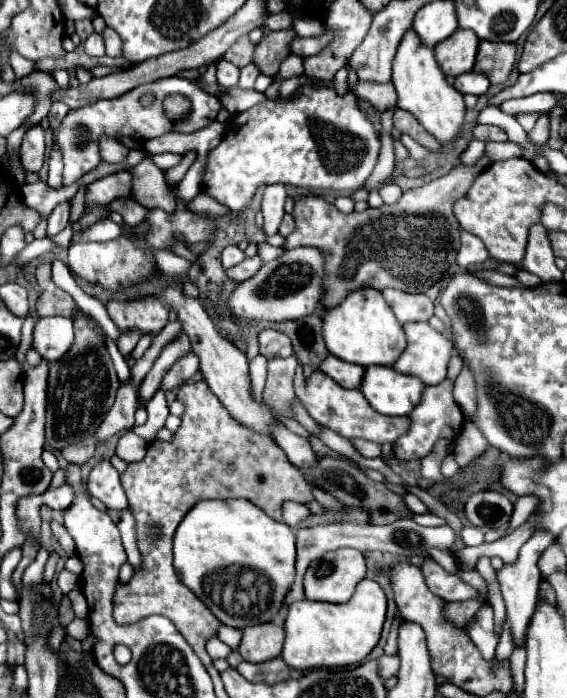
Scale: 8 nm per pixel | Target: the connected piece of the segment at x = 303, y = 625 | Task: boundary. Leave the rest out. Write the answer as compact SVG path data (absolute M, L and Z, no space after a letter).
M361 580L353 598L345 604L325 604L301 600L289 604L285 630L283 660L297 670L335 668L361 664L363 658L377 646L387 614L387 598L375 580Z

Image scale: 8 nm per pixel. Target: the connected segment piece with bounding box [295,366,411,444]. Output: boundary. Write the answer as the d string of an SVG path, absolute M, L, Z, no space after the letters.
M299 366L295 372L295 394L303 402L303 406L307 408L307 412L311 414L315 422L335 430L337 434L345 438L365 438L377 444L385 444L385 442L395 442L397 438L401 438L401 434L405 434L411 426L407 416L395 418L395 416L377 414L359 390L347 390L339 386L337 382L333 382L333 378L329 378L323 372L313 372L313 376L305 380L303 368Z

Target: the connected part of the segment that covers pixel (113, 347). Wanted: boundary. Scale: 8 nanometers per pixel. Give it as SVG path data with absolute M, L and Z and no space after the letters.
M105 333L103 336L105 336L105 346L109 348L109 354L111 354L111 358L113 358L115 370L117 370L117 374L119 374L119 380L121 380L121 382L131 382L131 368L129 368L127 360L125 360L123 354L119 352L117 344L113 344L111 339Z

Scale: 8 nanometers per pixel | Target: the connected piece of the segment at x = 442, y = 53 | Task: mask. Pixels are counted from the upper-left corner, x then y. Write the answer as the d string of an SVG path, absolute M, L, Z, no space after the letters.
M457 28L447 40L435 46L437 62L449 80L453 80L455 76L463 72L473 70L477 46L479 46L477 34L473 34L471 30L461 30L461 28Z

